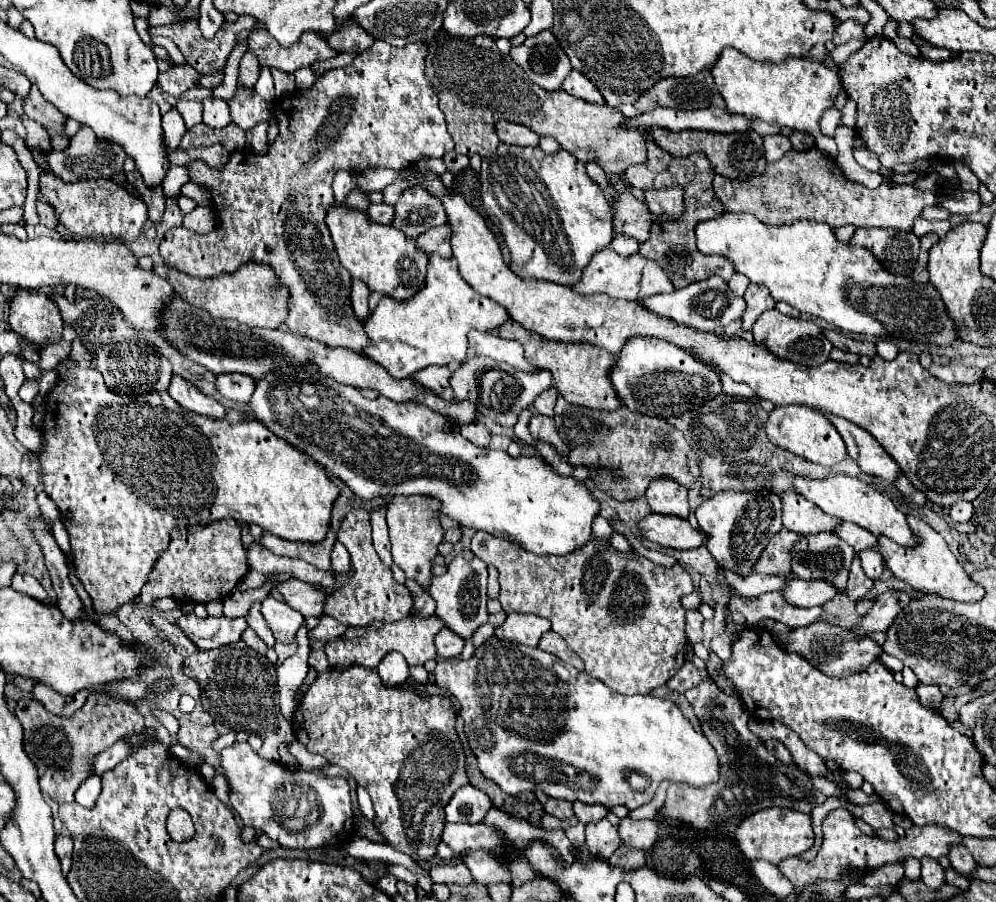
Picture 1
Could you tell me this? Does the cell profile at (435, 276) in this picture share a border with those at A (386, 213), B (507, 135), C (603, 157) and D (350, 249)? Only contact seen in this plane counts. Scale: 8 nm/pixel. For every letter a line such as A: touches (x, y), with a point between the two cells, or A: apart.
A: apart
B: apart
C: apart
D: touches (413, 294)

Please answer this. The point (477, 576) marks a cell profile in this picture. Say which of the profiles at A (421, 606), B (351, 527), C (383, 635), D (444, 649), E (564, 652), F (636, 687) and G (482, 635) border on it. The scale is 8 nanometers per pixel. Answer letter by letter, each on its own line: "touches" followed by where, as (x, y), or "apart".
A: touches (433, 599)
B: apart
C: touches (440, 619)
D: touches (455, 632)
E: apart
F: touches (477, 556)
G: touches (475, 630)

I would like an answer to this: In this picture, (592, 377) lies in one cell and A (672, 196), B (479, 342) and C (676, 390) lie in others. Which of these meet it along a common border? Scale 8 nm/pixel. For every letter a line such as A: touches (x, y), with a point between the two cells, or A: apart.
A: apart
B: touches (522, 348)
C: touches (611, 382)

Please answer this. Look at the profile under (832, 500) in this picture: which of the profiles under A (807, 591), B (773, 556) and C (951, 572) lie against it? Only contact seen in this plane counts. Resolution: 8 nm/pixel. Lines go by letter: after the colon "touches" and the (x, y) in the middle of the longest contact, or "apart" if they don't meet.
A: apart
B: apart
C: touches (911, 531)

